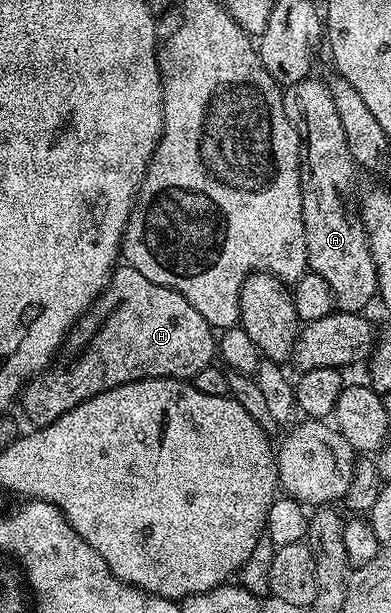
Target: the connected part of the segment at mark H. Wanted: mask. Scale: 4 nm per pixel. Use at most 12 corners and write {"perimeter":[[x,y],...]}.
{"perimeter":[[120,266],[59,359],[24,385],[29,425],[126,382],[188,380],[212,325]]}

